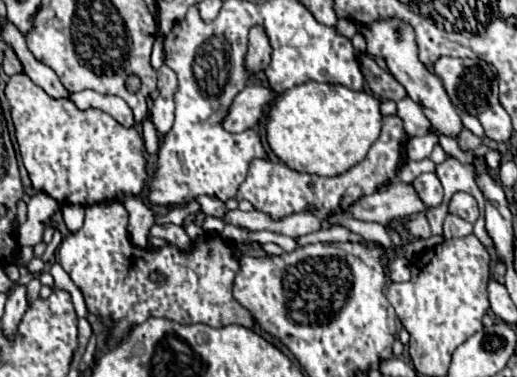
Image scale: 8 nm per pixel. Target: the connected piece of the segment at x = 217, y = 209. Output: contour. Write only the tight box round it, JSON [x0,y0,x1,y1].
[194,195,226,219]

